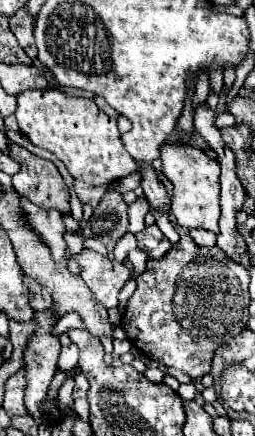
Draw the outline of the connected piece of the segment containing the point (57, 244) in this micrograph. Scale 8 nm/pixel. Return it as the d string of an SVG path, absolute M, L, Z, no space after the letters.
M23 201L23 209L27 209L27 217L31 217L31 225L35 225L35 229L39 229L39 233L43 233L43 241L47 241L47 245L51 247L51 253L55 259L65 259L65 241L63 241L63 233L65 233L65 225L63 225L63 217L57 209L43 209L37 207L31 201Z

